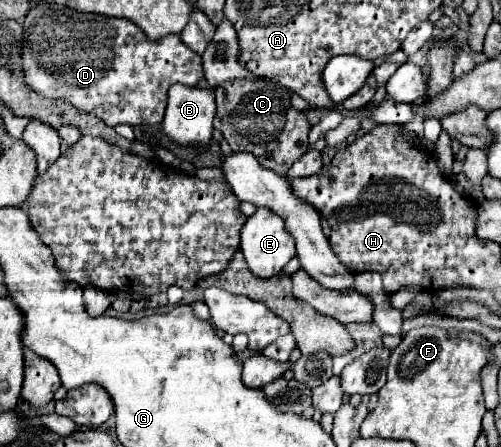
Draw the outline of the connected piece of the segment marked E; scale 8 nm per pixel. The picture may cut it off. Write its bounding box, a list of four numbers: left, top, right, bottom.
[241,206,295,278]

